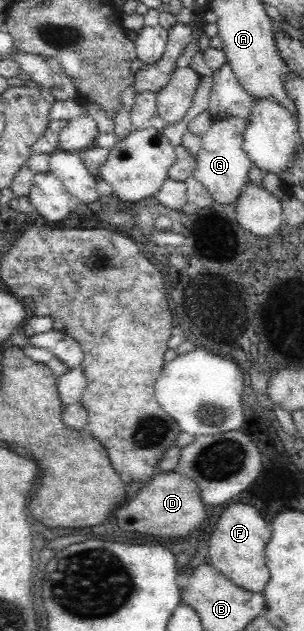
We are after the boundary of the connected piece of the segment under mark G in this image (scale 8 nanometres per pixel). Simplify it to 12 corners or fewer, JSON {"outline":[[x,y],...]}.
{"outline":[[214,117],[191,176],[235,204],[253,163],[246,121]]}

